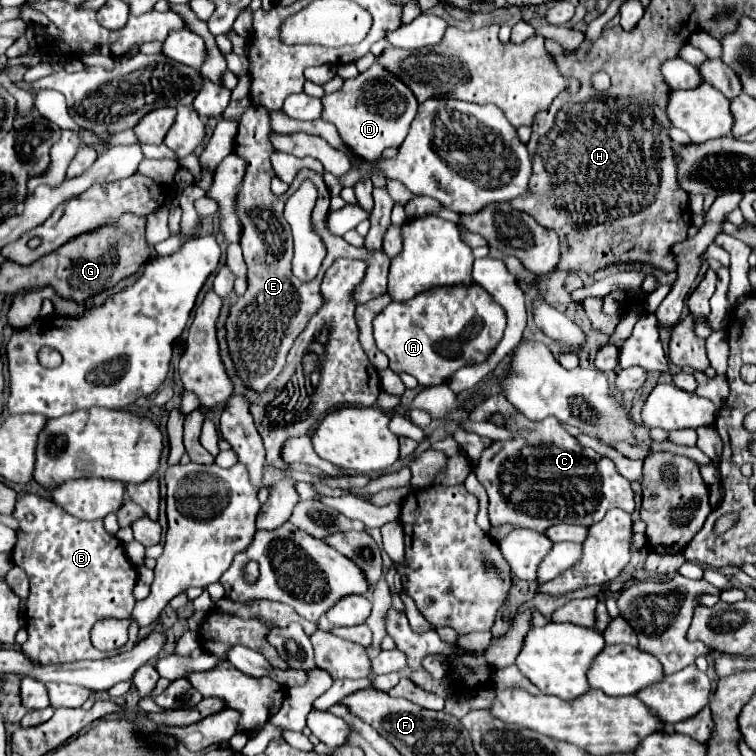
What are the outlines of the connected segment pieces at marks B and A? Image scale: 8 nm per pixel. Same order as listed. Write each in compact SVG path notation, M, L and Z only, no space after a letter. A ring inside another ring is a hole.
M25 494L17 500L15 516L21 520L17 530L17 544L13 548L13 562L23 568L31 580L31 592L27 598L27 632L29 640L23 644L23 652L41 666L73 662L95 656L113 656L117 652L99 652L91 646L89 630L99 618L129 618L135 606L133 586L137 582L135 566L127 560L123 544L105 532L103 520L79 520L67 514L59 504L37 494ZM25 514L33 514L35 520L27 522Z
M479 284L469 286L435 286L429 288L407 302L391 302L375 320L375 342L377 348L389 358L389 368L393 372L407 372L417 378L421 386L437 386L445 384L459 368L469 364L479 364L489 358L489 354L497 348L503 338L507 318L504 309L497 304L493 296L481 288Z

